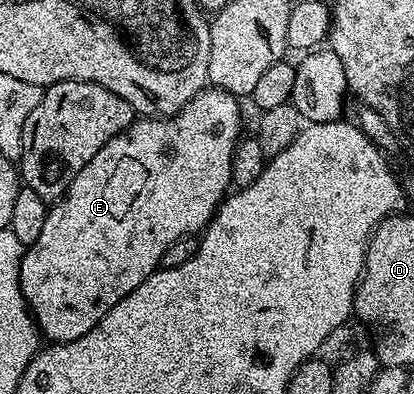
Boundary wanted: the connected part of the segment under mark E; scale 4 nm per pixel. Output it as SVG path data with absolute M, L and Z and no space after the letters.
M210 86L197 92L191 98L189 107L191 109L199 108L202 111L196 113L191 120L189 120L190 110L186 108L169 118L135 119L134 123L129 124L123 132L116 134L104 147L96 150L96 154L86 163L84 170L80 170L80 174L76 174L76 178L72 178L72 182L66 187L66 193L59 200L55 200L49 205L44 218L44 231L41 232L40 238L36 238L36 242L32 242L23 251L22 265L20 266L22 296L26 300L31 316L34 317L39 333L45 339L47 336L47 341L63 344L88 334L88 330L92 330L96 326L96 322L100 322L100 318L104 318L104 314L108 314L108 310L112 310L112 306L116 306L116 302L120 302L128 294L132 294L132 290L136 290L136 286L140 286L140 282L144 282L154 272L158 271L164 250L168 250L168 246L172 246L172 242L176 242L185 236L194 236L201 233L206 225L210 223L214 213L218 211L218 207L226 199L228 189L231 187L232 158L243 132L240 113L222 112L219 116L213 116L212 113L206 111L209 108L230 108L233 104L236 104L236 100L229 92L223 92L220 88Z

